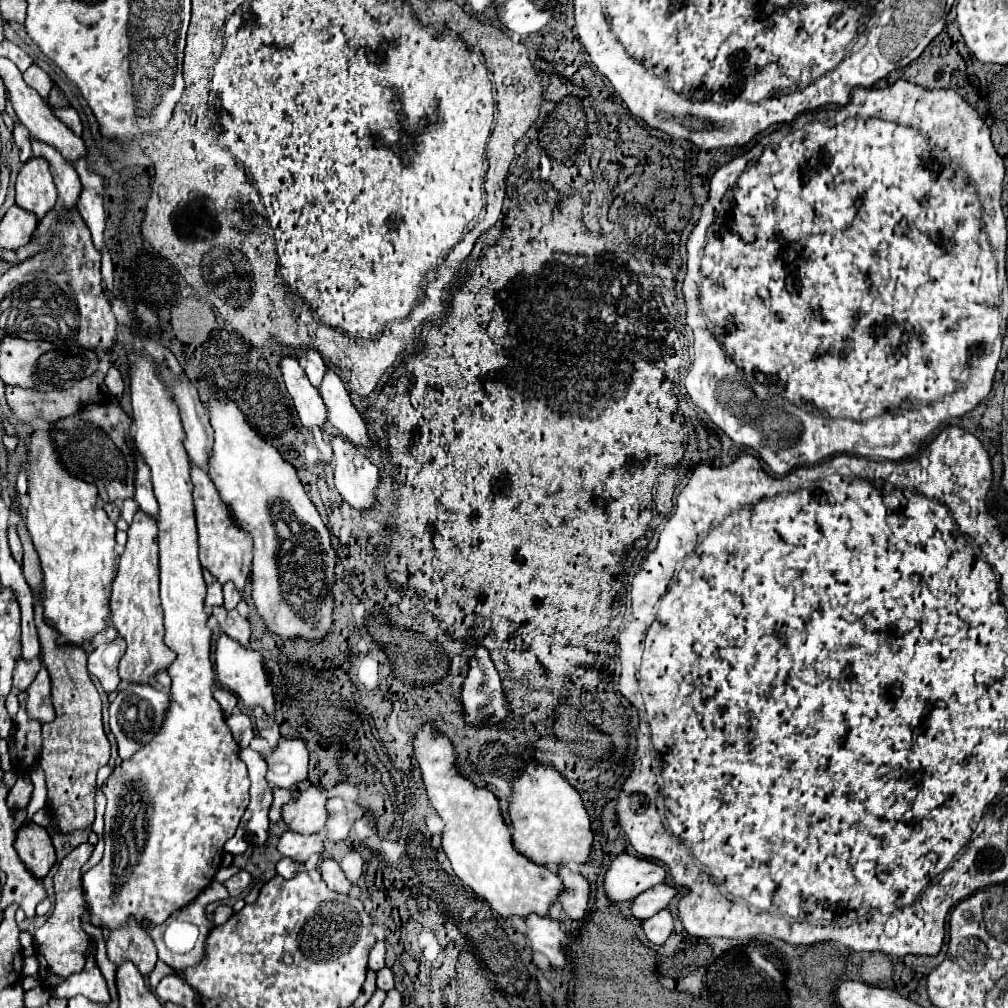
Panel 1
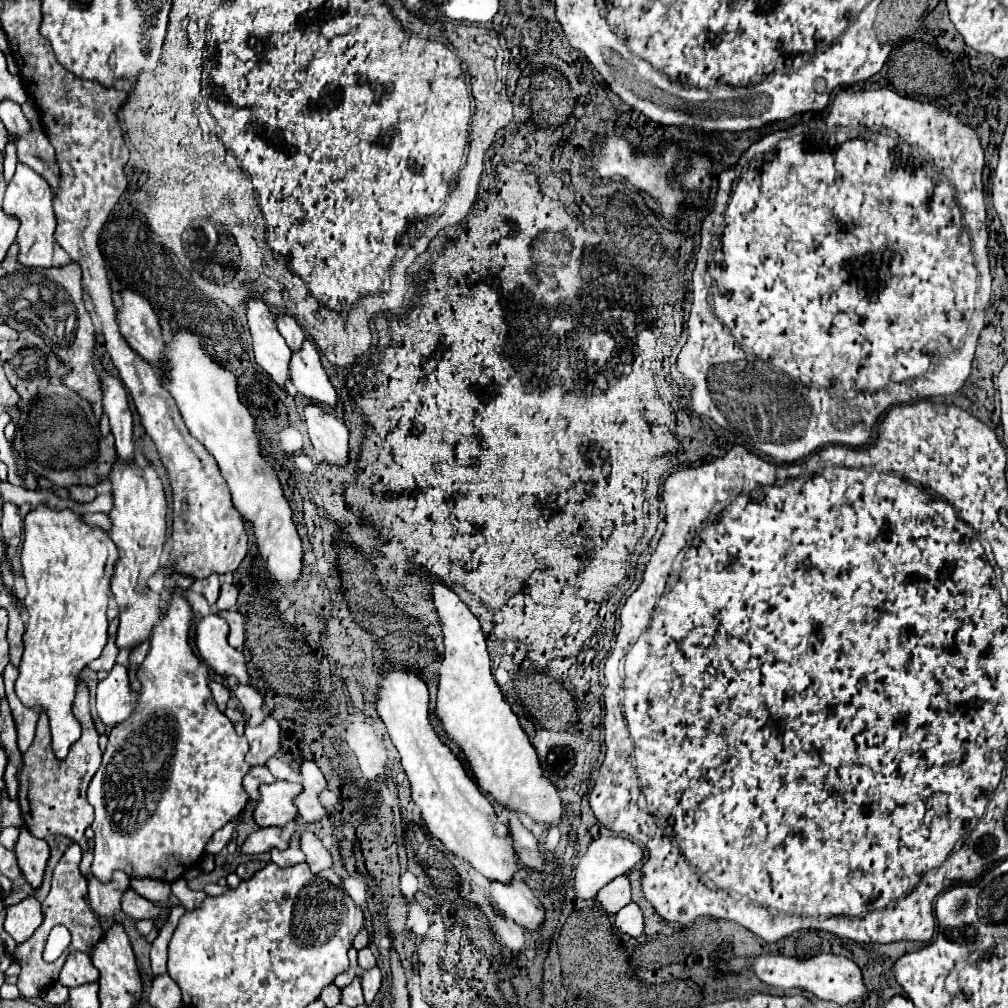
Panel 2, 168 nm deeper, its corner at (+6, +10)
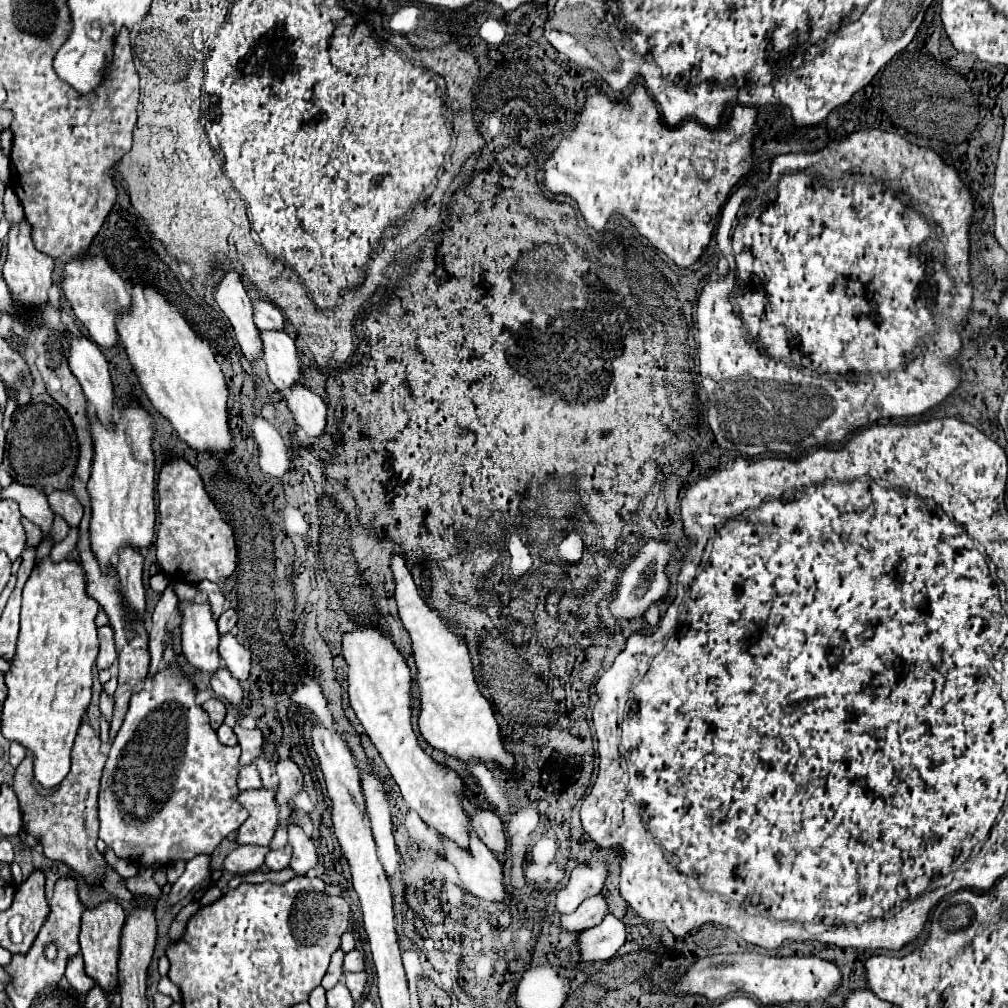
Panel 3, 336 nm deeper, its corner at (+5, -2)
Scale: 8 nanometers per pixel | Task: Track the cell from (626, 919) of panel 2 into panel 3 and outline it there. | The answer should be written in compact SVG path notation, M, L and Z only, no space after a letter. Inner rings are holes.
M607 915L601 925L583 931L577 945L583 961L597 961L611 959L625 941L627 941L625 923L613 915Z

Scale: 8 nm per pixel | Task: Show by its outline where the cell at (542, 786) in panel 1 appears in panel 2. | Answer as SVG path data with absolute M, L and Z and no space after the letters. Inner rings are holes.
M432 583L430 597L444 639L438 697L432 711L434 717L440 721L444 735L464 753L468 769L484 793L510 811L526 813L534 821L556 825L562 817L558 789L542 775L534 747L490 673L490 655L478 619L454 591L440 583Z

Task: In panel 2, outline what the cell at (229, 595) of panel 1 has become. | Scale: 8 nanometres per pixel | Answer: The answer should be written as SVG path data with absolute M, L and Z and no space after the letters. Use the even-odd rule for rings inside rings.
M222 585L222 591L220 591L220 599L216 601L216 609L222 611L222 609L232 609L236 605L236 597L238 597L238 591L234 585Z

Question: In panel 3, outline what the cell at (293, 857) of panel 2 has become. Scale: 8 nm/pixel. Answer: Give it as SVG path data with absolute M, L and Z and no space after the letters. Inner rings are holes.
M289 845L285 847L285 851L275 851L275 849L271 849L269 855L265 857L265 865L267 865L271 871L281 871L281 869L289 867L291 855L293 855L293 853L291 853L291 847L289 847Z

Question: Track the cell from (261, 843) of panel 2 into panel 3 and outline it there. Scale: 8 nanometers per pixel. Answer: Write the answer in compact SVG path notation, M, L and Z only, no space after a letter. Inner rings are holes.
M239 845L231 855L225 859L225 869L235 875L245 875L259 871L265 863L265 855L271 851L271 847L259 847L259 845Z

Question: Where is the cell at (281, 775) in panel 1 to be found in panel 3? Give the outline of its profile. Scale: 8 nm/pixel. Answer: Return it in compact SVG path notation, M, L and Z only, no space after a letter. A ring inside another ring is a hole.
M235 725L233 731L237 733L239 745L243 749L241 759L239 759L241 767L253 763L253 759L257 759L257 757L263 755L263 735L261 735L261 729L251 729L249 731L249 729L241 727L241 725Z

